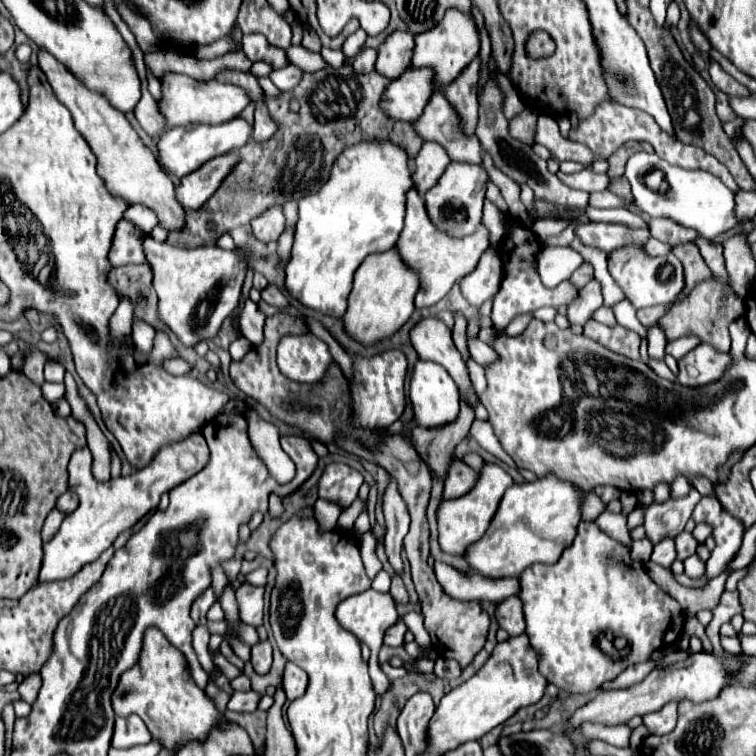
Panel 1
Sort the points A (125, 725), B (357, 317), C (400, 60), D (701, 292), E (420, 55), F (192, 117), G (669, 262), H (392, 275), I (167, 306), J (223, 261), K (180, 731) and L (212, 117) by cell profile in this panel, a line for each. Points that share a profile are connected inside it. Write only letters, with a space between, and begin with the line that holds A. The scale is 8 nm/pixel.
A
B H
C
D
E
F L
G
I J
K

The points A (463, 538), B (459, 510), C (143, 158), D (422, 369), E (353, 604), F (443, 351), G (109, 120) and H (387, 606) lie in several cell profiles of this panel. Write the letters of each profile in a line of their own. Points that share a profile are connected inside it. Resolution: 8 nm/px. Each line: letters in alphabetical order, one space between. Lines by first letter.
A B
C G
D
E H
F

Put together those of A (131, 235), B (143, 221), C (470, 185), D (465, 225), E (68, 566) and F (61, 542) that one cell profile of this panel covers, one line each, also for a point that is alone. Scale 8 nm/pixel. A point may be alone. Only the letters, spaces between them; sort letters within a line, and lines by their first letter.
A
B
C D
E F

